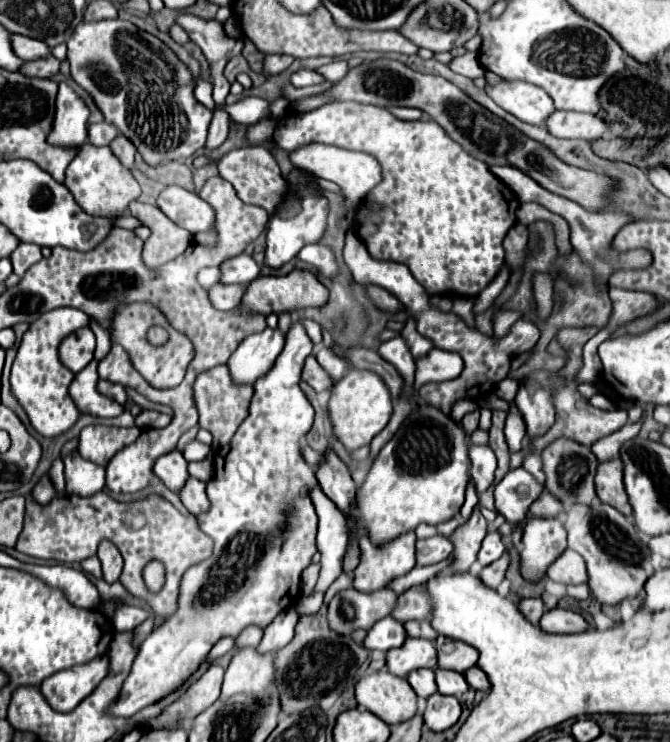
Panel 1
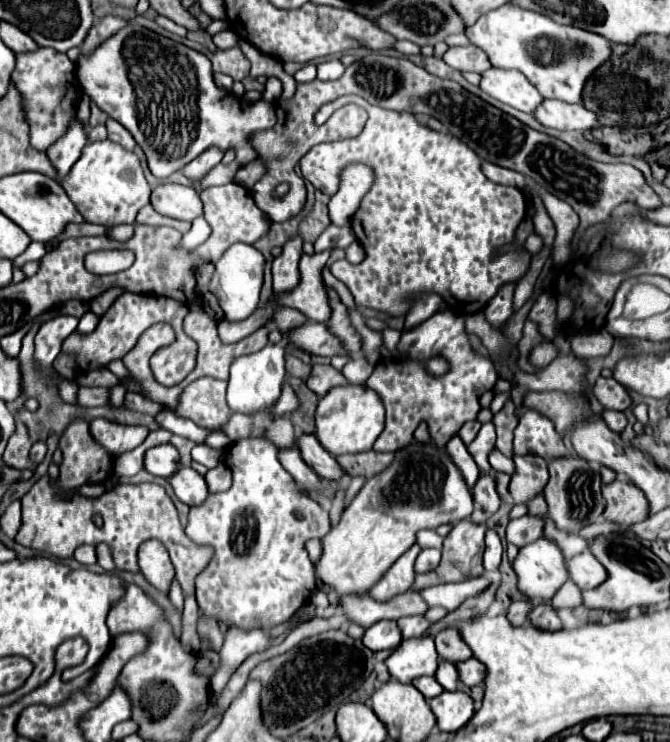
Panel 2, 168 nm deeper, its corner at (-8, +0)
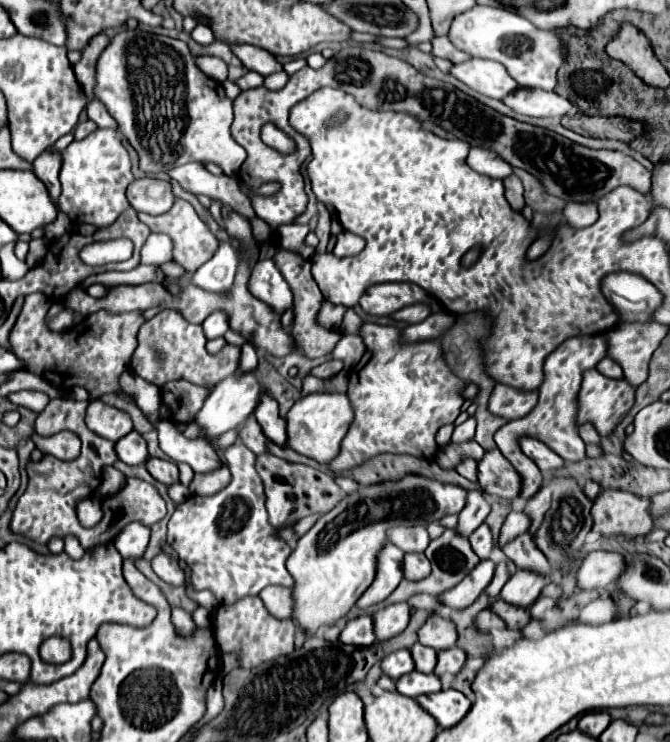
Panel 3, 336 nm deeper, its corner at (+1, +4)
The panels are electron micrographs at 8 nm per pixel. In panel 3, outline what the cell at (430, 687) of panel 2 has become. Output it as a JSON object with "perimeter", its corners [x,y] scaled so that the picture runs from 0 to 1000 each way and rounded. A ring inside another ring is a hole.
{"perimeter":[[[625,904],[601,910],[593,918],[593,931],[607,939],[616,939],[616,942],[631,934],[652,934],[655,929],[658,929],[658,918],[652,910],[634,910]]]}

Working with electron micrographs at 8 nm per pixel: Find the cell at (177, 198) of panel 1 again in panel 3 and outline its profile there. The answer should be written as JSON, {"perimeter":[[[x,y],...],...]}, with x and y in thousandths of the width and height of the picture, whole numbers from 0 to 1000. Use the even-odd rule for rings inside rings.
{"perimeter":[[[201,241],[190,255],[190,268],[201,284],[213,284],[222,290],[240,290],[258,279],[264,265],[252,244]]]}

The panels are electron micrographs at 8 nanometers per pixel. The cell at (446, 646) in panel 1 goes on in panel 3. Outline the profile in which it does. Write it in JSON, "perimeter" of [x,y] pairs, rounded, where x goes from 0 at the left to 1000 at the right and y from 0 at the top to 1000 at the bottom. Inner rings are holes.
{"perimeter":[[[643,829],[640,840],[634,840],[634,845],[628,845],[625,850],[625,867],[649,877],[673,875],[682,867],[682,845],[673,834],[664,834],[658,829]]]}

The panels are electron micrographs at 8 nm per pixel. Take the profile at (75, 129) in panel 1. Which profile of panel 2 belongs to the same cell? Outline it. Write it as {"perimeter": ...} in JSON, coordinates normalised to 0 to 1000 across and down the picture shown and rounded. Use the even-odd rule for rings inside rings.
{"perimeter":[[[110,160],[110,166],[104,168],[104,177],[96,185],[90,185],[75,198],[75,204],[69,204],[75,220],[81,220],[81,228],[87,230],[87,236],[84,236],[87,247],[101,236],[107,222],[116,217],[116,212],[122,206],[122,198],[128,193],[131,193],[128,171],[116,160]]]}

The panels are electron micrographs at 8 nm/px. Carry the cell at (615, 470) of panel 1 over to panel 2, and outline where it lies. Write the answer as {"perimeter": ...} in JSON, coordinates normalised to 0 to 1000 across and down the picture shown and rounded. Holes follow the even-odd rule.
{"perimeter":[[[919,646],[899,656],[904,673],[901,697],[922,708],[946,708],[967,697],[967,673],[934,646]]]}

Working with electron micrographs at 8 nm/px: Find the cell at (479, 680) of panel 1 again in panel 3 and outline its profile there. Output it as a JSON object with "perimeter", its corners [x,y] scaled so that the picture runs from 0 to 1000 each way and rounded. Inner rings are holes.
{"perimeter":[[[673,872],[670,877],[655,877],[652,880],[652,904],[649,910],[664,910],[664,907],[673,907],[673,910],[682,910],[691,896],[697,891],[697,883],[691,875],[685,872]]]}

